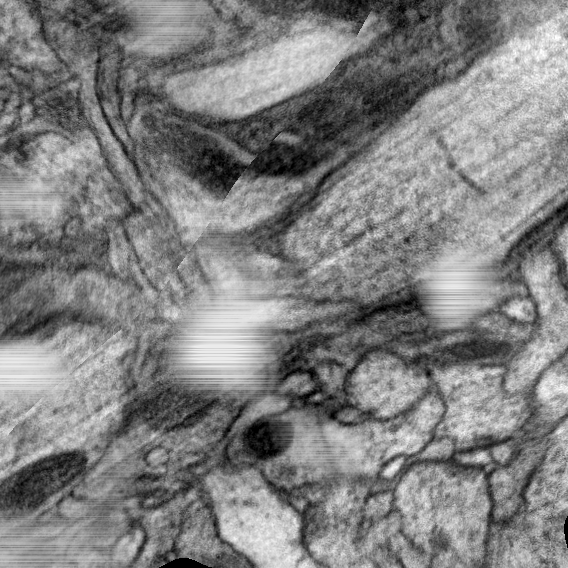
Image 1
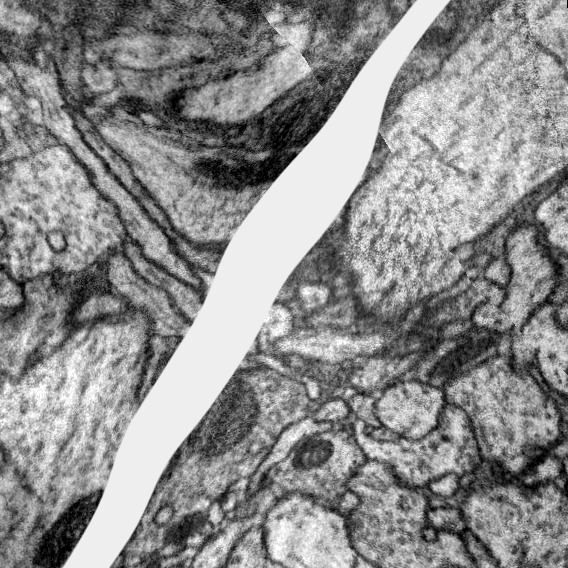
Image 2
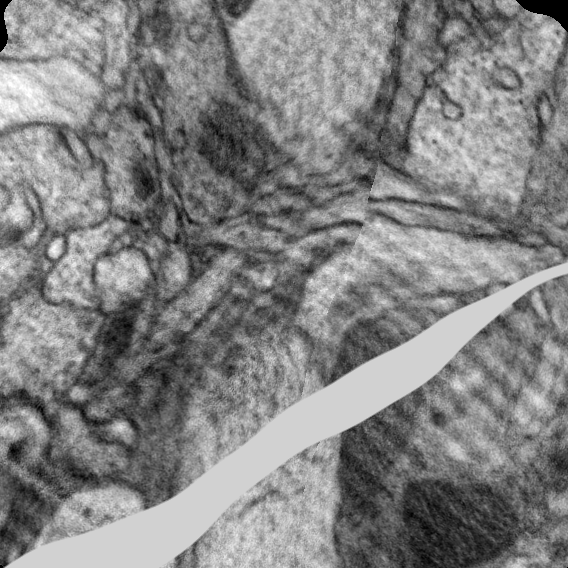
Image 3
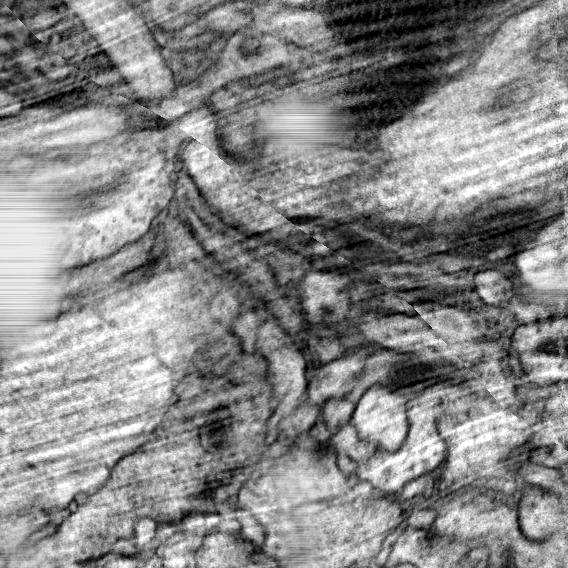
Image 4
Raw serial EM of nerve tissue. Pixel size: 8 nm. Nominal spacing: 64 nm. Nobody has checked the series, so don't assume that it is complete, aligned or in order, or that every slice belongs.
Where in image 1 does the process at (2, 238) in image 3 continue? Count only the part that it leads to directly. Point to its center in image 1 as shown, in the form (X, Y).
(416, 565)

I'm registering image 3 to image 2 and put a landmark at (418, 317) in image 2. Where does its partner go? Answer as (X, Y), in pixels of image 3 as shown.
(185, 343)

